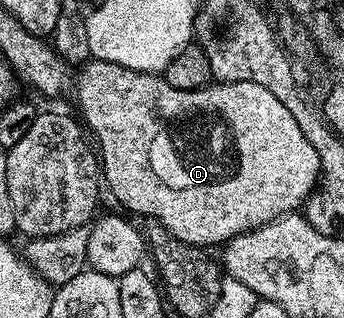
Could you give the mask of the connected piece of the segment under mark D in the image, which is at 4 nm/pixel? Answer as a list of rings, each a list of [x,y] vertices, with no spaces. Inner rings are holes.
[[[96,59],[84,62],[79,72],[79,117],[95,138],[107,189],[109,185],[114,199],[130,209],[125,211],[142,213],[145,219],[157,221],[183,243],[198,247],[224,246],[240,233],[258,229],[284,213],[300,210],[309,194],[318,188],[319,155],[307,143],[303,131],[299,131],[299,123],[295,123],[291,111],[267,87],[259,87],[259,83],[222,81],[183,91],[171,87],[164,76],[139,73],[119,67],[119,63]]]

